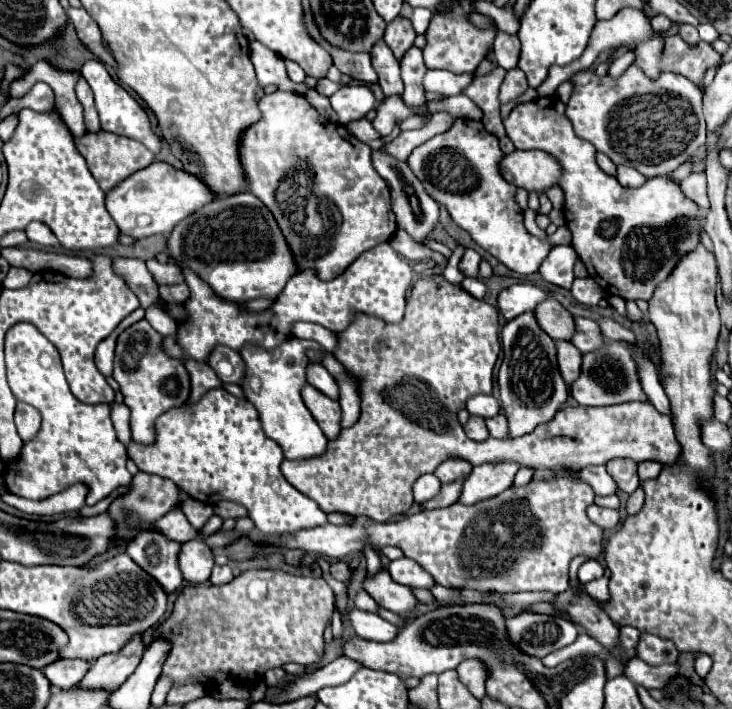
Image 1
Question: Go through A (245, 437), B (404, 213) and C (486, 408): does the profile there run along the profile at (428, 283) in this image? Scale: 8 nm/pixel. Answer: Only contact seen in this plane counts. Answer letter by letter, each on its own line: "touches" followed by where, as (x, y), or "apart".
A: touches (299, 490)
B: apart
C: touches (475, 394)

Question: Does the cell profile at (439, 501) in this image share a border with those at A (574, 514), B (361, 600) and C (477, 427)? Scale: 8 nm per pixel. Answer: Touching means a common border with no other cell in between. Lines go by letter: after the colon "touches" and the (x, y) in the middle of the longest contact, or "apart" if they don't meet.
A: touches (440, 508)
B: apart
C: apart

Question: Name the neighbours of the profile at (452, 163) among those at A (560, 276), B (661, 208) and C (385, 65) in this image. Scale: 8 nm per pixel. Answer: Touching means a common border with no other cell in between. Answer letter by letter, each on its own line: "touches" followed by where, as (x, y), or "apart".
A: touches (549, 252)
B: touches (569, 232)
C: apart

